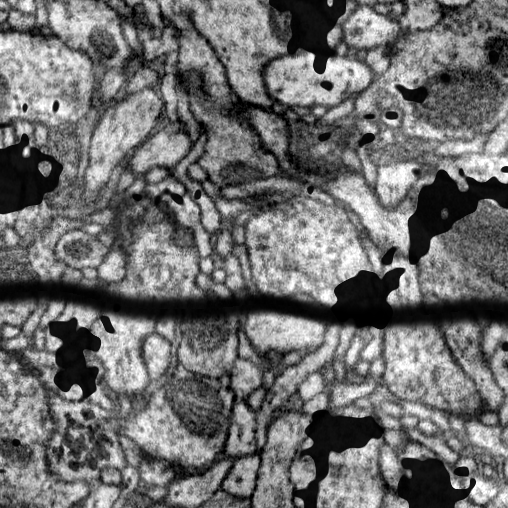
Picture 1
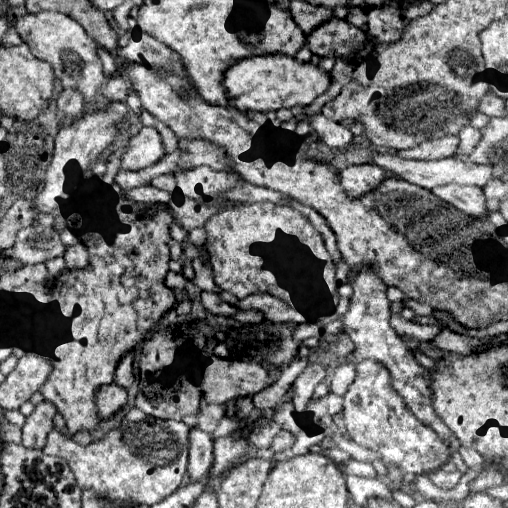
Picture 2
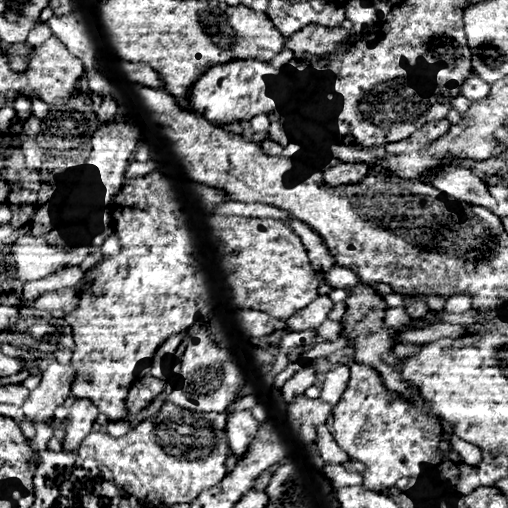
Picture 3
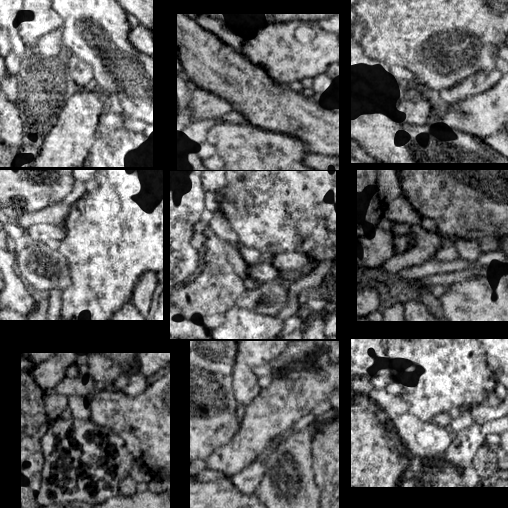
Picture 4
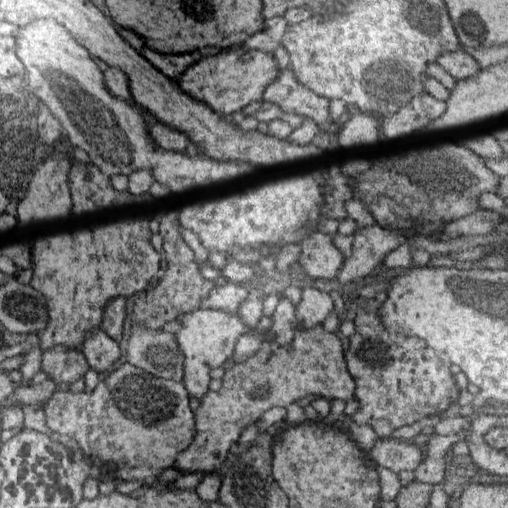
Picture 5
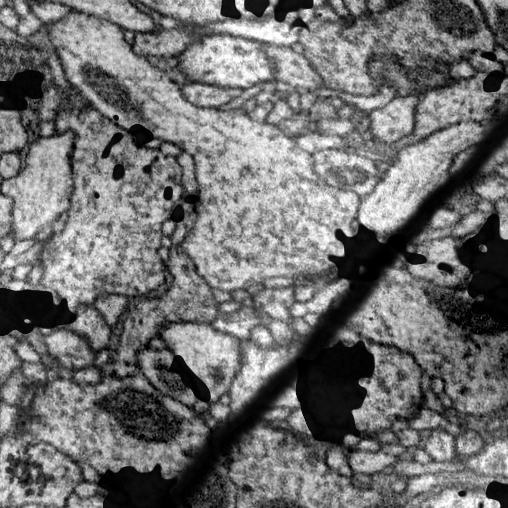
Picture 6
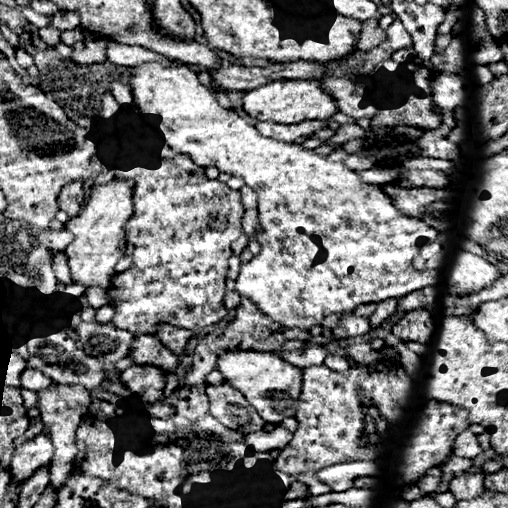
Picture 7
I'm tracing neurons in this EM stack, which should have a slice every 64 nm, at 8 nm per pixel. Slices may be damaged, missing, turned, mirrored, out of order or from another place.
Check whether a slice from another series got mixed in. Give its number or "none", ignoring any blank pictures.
none

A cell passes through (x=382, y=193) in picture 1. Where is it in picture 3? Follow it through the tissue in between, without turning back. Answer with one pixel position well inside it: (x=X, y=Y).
(x=341, y=174)

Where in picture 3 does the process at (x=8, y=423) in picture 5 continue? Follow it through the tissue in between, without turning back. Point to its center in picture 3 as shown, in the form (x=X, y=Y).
(x=44, y=434)

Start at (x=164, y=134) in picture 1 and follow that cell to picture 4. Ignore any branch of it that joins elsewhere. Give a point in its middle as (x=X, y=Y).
(x=205, y=106)

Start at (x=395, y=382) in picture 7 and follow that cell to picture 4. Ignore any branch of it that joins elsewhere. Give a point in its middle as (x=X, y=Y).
(x=356, y=348)

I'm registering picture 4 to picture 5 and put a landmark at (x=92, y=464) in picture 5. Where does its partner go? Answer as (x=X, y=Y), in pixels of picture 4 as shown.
(x=133, y=460)

